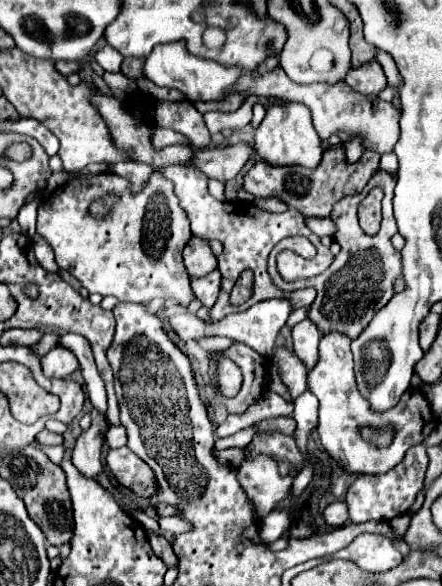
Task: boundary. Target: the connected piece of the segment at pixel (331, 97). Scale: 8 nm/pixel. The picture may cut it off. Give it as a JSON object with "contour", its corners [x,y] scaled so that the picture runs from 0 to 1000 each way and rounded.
{"contour":[[[622,116],[613,123],[595,123],[581,133],[568,133],[568,126],[550,126],[541,143],[532,147],[532,157],[559,157],[559,160],[590,160],[590,164],[627,164],[645,177],[649,174],[686,174],[704,195],[713,222],[726,235],[744,235],[744,229],[767,229],[771,239],[794,235],[799,229],[812,229],[821,235],[821,246],[830,256],[871,263],[885,259],[894,242],[903,239],[903,191],[889,184],[889,177],[857,171],[853,164],[821,164],[812,157],[799,157],[785,150],[781,140],[767,143],[667,143],[649,133],[640,116]]]}

